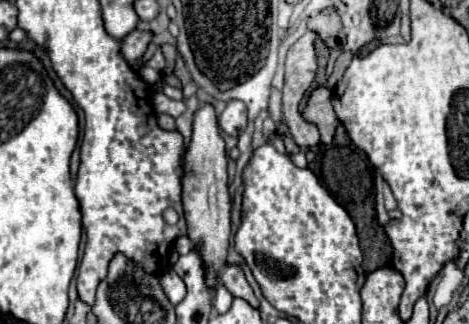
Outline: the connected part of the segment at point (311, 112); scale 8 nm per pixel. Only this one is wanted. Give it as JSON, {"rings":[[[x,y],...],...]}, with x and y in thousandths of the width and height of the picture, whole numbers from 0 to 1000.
{"rings":[[[678,265],[674,278],[665,278],[644,358],[652,377],[678,389],[687,444],[708,438],[712,401],[721,389],[721,364],[712,358],[712,340],[708,340],[708,284],[695,265]]]}

